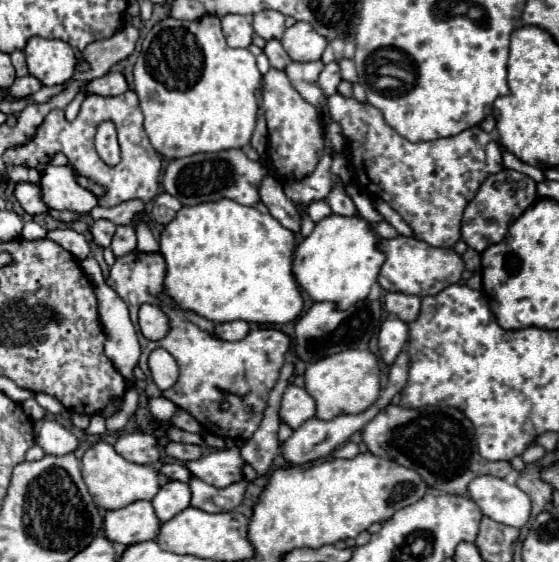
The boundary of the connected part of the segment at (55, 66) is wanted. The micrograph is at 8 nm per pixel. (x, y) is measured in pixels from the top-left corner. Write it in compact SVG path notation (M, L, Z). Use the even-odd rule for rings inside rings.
M30 38L26 48L28 70L34 78L42 82L42 86L66 84L74 76L76 68L76 52L62 40L48 38Z

